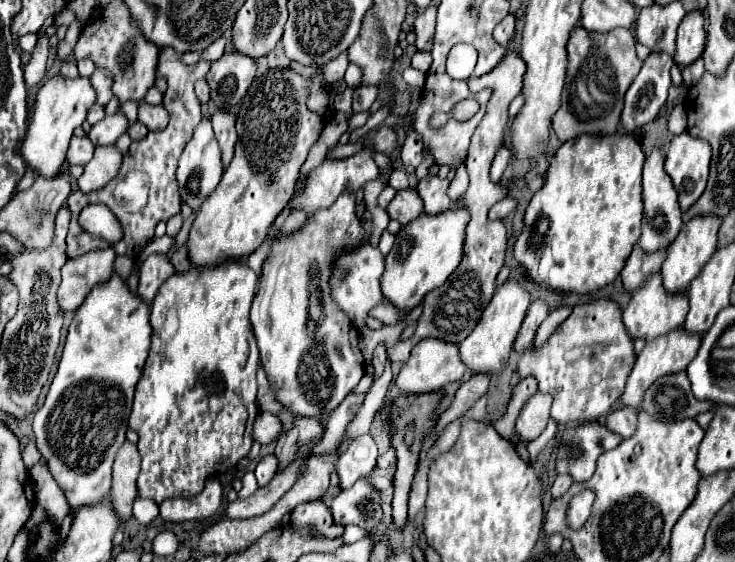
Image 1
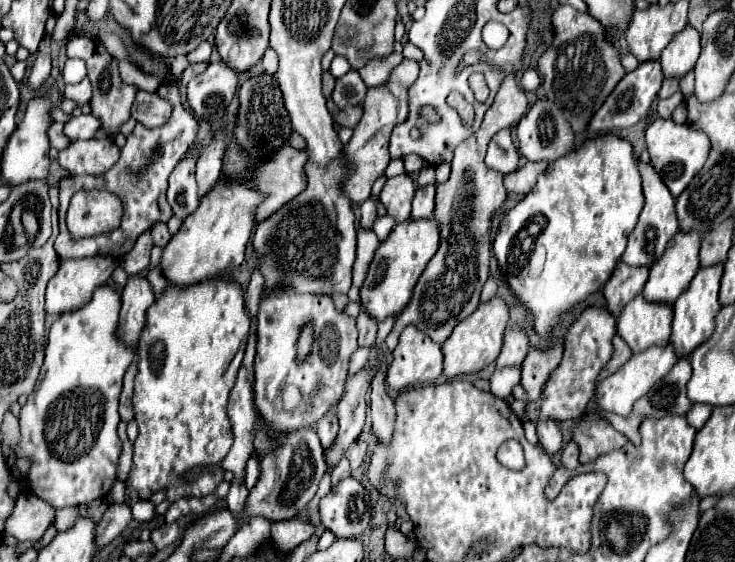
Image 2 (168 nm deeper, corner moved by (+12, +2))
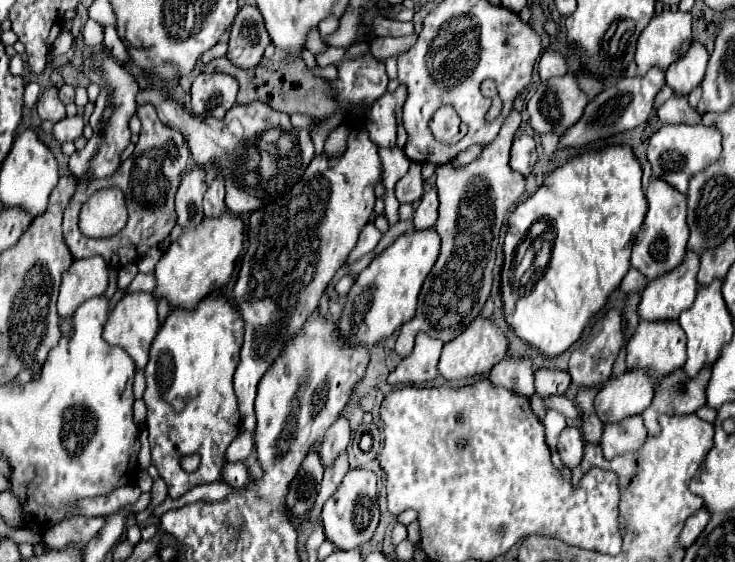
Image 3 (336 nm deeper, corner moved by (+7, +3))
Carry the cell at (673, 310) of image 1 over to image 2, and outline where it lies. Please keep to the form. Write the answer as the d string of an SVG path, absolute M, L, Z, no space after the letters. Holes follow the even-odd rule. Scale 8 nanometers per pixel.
M638 293L618 315L618 333L634 353L650 345L666 345L670 341L672 309L666 303L650 303Z

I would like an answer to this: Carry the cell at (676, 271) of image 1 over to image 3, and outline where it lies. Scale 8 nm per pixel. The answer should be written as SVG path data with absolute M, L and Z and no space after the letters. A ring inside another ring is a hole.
M687 252L679 268L657 280L651 280L641 292L641 300L637 306L641 320L677 320L677 316L685 308L691 308L699 288L697 270L699 256L695 252Z

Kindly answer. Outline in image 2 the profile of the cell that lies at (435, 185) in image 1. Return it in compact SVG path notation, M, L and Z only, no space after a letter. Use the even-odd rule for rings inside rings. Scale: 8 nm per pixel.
M436 185L418 187L412 201L412 219L428 219L434 215L434 191Z

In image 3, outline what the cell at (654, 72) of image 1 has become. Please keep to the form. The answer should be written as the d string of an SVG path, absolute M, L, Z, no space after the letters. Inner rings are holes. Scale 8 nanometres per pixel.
M651 68L645 76L621 78L615 86L605 88L601 94L597 94L587 104L581 120L577 120L577 124L573 124L573 128L567 128L565 136L559 136L559 146L561 148L581 148L585 144L637 128L639 124L643 124L649 118L649 114L653 110L653 100L663 84L665 84L665 76L659 68Z

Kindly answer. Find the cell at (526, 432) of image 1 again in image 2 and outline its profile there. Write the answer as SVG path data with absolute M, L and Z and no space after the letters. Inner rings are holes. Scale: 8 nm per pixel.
M536 417L534 423L536 423L536 433L538 433L538 445L548 453L560 451L560 447L562 447L560 429L552 421L542 421L540 417Z

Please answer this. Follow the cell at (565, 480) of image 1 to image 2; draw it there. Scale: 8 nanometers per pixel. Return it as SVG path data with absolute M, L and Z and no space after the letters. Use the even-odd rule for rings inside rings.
M566 443L560 451L560 463L558 465L564 465L566 469L576 469L580 463L578 463L578 449L576 445L572 443Z

